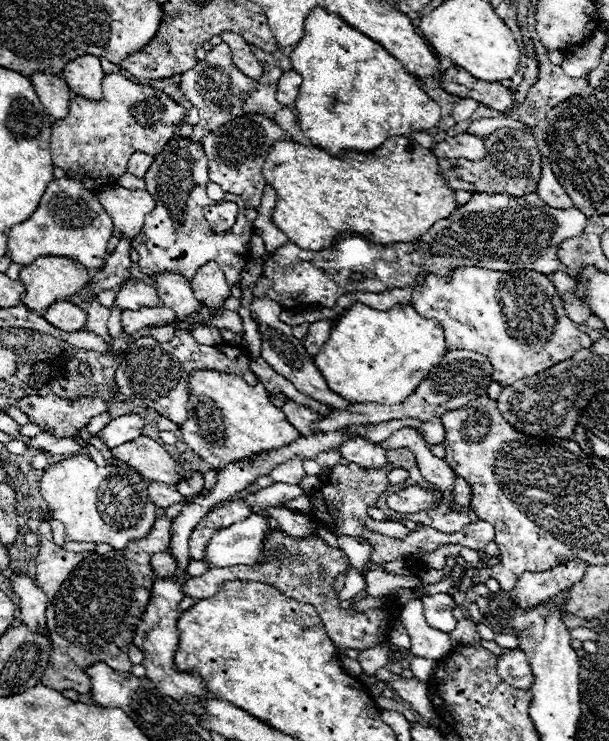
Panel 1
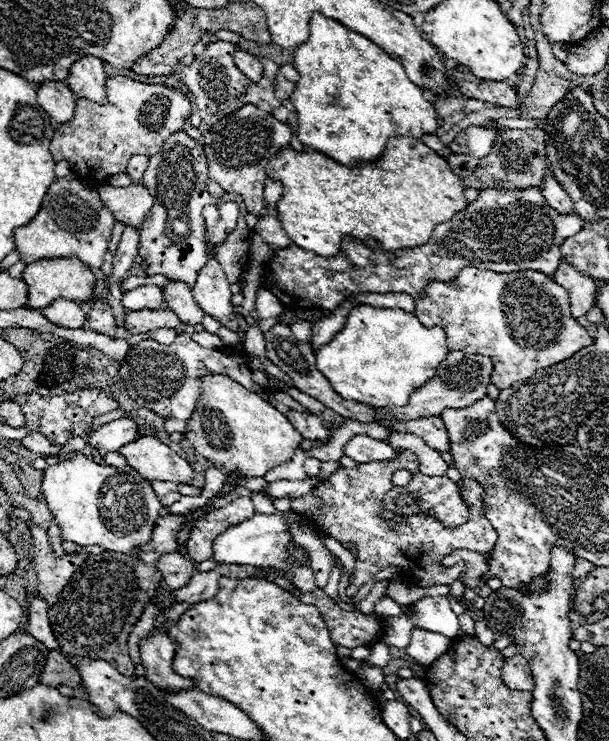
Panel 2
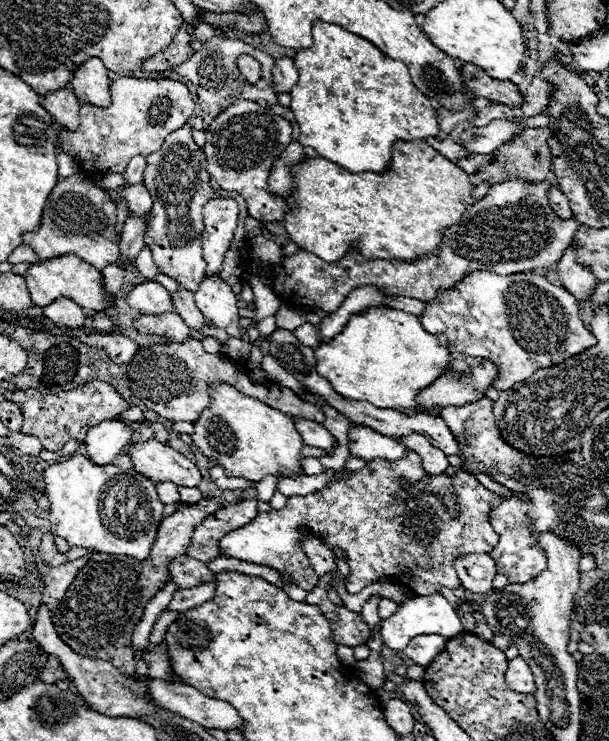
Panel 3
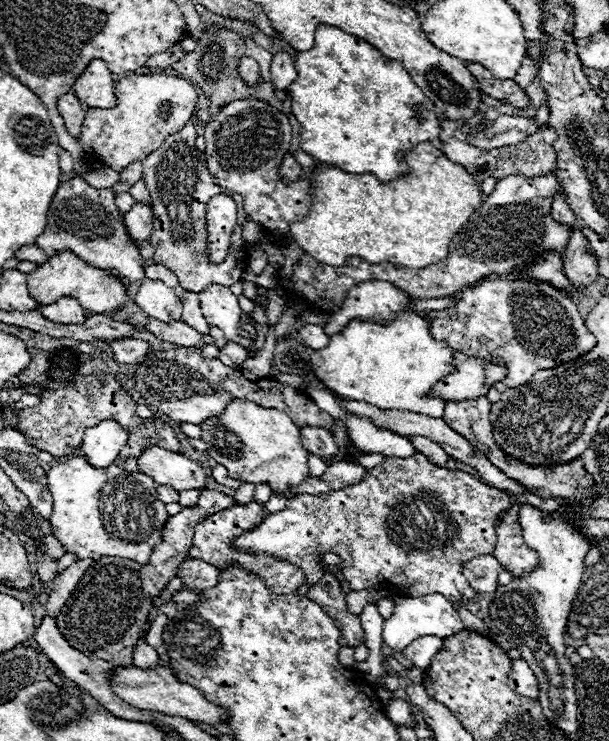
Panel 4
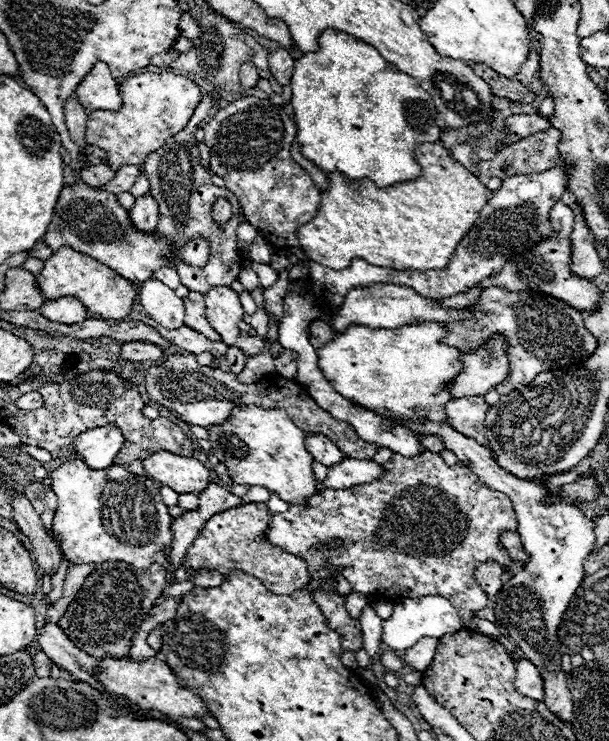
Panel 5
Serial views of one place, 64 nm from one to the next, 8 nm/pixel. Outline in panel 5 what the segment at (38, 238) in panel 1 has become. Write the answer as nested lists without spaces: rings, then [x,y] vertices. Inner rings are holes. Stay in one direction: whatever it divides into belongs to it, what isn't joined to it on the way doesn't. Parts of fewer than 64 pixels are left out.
[[[74,184],[66,186],[60,194],[60,200],[56,204],[56,216],[52,216],[52,224],[48,226],[48,232],[42,238],[52,250],[58,250],[62,246],[70,246],[76,252],[82,252],[86,256],[96,258],[100,264],[116,270],[122,278],[128,278],[130,282],[146,282],[152,278],[154,270],[172,266],[168,260],[170,256],[184,260],[192,266],[204,266],[210,258],[210,240],[208,238],[196,238],[186,242],[182,248],[174,248],[172,240],[158,236],[156,232],[138,232],[136,226],[130,220],[130,212],[120,206],[116,194],[96,190],[88,184]]]

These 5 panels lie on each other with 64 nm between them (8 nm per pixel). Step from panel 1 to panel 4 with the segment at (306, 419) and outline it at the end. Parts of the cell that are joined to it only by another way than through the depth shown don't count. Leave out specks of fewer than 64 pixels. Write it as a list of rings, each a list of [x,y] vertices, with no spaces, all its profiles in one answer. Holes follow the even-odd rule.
[[[300,428],[302,434],[302,444],[308,448],[310,454],[320,456],[320,458],[332,458],[338,454],[338,446],[332,438],[330,432],[324,428]]]

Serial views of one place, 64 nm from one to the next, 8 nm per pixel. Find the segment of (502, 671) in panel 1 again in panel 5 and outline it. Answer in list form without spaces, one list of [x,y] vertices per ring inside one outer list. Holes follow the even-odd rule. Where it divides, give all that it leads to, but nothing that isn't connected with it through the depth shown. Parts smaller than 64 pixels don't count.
[[[518,660],[516,662],[514,688],[520,694],[530,696],[534,700],[544,700],[544,680],[542,680],[542,674],[536,670],[536,666],[530,660]]]

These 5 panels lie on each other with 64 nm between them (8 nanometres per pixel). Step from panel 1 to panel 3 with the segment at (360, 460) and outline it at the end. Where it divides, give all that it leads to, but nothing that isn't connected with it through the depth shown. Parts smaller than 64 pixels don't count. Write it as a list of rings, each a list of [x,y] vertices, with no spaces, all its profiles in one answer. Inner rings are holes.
[[[352,424],[348,430],[348,440],[350,440],[350,454],[356,458],[366,458],[366,460],[374,460],[374,458],[402,458],[408,448],[402,444],[402,440],[392,438],[392,436],[384,436],[368,426],[362,424]]]

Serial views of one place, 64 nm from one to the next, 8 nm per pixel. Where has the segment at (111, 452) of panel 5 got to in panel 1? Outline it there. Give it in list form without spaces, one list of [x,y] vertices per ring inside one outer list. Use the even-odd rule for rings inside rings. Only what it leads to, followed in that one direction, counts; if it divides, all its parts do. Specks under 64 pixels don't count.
[[[128,414],[114,418],[96,436],[106,444],[106,448],[116,448],[136,440],[140,436],[140,430],[142,430],[142,418],[136,414]]]

